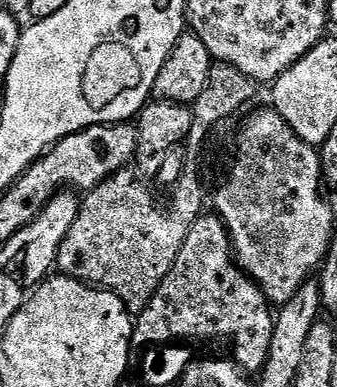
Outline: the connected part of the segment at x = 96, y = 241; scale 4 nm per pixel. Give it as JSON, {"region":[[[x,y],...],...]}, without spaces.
{"region":[[[192,118],[184,144],[183,171],[170,189],[172,201],[163,207],[152,198],[144,186],[147,184],[128,167],[111,173],[98,187],[87,190],[80,202],[78,219],[74,219],[66,239],[62,239],[62,247],[58,247],[56,269],[65,277],[117,293],[129,313],[139,315],[158,291],[162,279],[170,275],[170,267],[174,267],[190,227],[205,212],[199,171],[209,139],[200,137],[200,145],[196,145],[196,120]]]}

